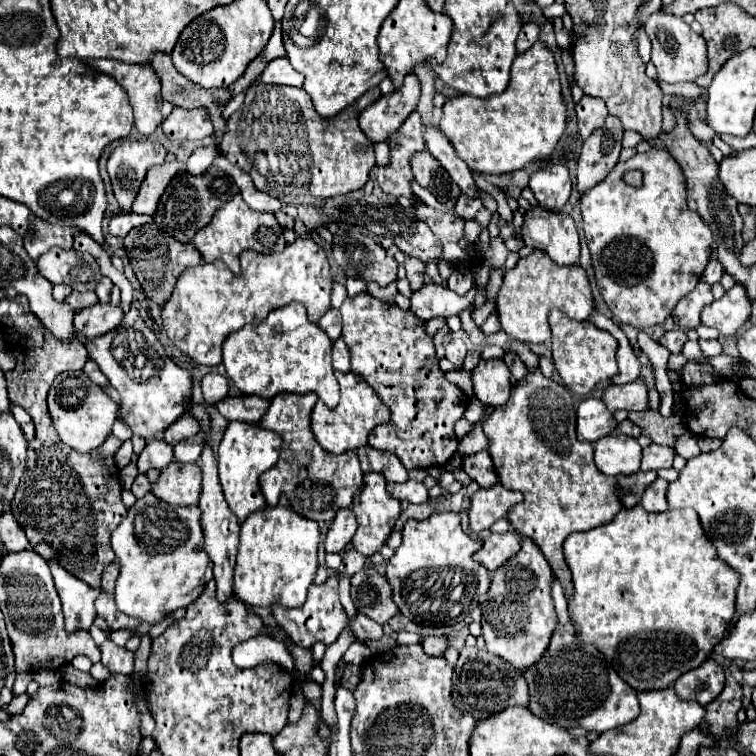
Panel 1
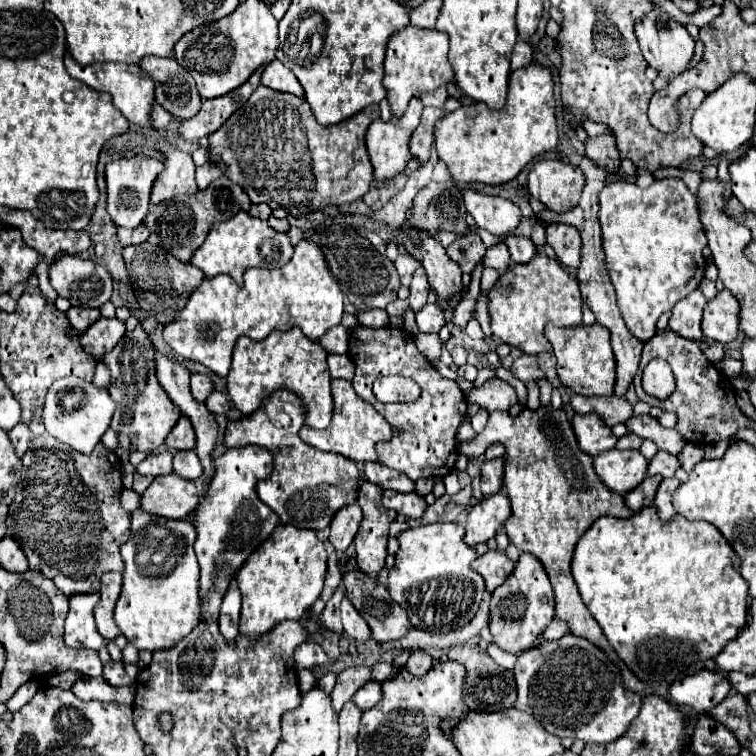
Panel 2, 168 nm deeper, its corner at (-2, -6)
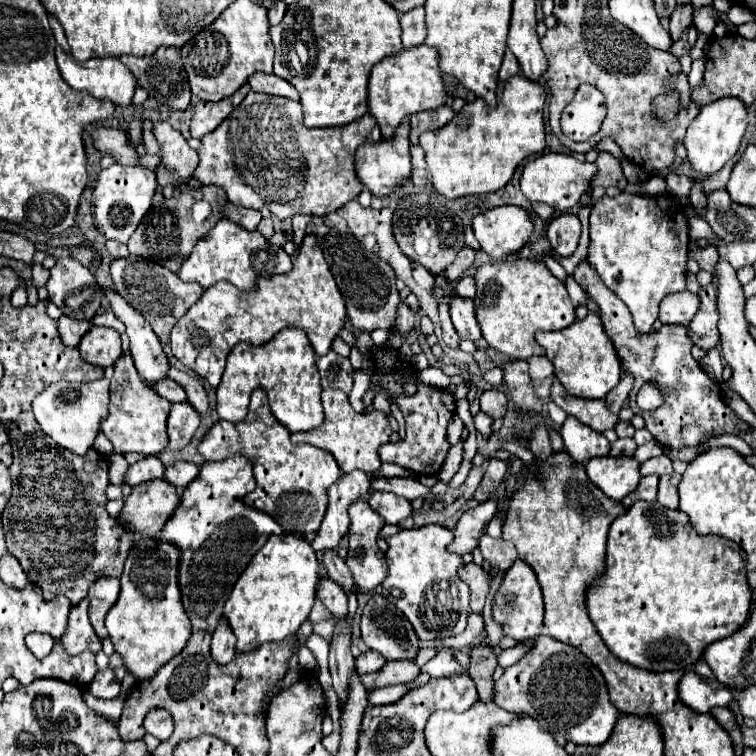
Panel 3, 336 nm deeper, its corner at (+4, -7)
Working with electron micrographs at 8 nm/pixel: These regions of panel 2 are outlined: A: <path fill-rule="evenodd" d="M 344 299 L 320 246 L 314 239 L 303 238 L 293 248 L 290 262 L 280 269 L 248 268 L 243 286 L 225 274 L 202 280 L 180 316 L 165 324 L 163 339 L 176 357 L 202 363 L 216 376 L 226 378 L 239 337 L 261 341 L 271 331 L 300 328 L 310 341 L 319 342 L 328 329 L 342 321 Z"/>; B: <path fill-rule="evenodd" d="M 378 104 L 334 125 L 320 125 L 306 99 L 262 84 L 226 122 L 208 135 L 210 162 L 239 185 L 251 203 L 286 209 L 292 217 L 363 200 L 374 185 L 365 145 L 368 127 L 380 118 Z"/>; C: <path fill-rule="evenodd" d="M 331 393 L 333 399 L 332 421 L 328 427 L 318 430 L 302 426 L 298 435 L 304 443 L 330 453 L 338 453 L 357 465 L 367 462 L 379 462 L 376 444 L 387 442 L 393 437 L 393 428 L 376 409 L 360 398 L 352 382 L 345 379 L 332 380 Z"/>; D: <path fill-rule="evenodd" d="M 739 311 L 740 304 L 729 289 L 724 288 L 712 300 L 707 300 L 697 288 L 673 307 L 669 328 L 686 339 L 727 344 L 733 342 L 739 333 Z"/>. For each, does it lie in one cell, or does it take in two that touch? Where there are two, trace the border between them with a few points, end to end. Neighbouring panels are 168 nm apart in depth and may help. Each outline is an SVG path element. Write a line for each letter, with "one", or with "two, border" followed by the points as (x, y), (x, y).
A: one
B: one
C: one
D: two, border (708, 300), (702, 310), (700, 324), (701, 333), (708, 341)

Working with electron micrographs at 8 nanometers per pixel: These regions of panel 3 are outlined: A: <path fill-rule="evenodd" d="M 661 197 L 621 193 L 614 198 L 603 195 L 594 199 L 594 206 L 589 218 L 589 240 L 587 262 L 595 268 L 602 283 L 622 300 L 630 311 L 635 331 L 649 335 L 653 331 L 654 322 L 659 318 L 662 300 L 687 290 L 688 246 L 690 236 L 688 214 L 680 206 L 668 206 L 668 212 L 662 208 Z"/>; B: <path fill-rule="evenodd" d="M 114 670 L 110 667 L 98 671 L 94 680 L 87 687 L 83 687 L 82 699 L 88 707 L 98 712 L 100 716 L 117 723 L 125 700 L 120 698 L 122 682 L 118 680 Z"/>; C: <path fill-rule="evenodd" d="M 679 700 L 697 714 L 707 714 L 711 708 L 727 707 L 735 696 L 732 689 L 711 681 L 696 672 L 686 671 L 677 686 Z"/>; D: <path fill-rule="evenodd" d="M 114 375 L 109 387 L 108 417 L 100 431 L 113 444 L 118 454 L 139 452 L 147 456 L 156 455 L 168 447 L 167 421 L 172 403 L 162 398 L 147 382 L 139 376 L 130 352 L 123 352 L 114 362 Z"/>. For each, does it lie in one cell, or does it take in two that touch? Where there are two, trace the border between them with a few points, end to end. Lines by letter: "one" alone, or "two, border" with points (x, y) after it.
A: one
B: two, border (87, 686), (87, 689), (98, 698), (118, 696)
C: one
D: one

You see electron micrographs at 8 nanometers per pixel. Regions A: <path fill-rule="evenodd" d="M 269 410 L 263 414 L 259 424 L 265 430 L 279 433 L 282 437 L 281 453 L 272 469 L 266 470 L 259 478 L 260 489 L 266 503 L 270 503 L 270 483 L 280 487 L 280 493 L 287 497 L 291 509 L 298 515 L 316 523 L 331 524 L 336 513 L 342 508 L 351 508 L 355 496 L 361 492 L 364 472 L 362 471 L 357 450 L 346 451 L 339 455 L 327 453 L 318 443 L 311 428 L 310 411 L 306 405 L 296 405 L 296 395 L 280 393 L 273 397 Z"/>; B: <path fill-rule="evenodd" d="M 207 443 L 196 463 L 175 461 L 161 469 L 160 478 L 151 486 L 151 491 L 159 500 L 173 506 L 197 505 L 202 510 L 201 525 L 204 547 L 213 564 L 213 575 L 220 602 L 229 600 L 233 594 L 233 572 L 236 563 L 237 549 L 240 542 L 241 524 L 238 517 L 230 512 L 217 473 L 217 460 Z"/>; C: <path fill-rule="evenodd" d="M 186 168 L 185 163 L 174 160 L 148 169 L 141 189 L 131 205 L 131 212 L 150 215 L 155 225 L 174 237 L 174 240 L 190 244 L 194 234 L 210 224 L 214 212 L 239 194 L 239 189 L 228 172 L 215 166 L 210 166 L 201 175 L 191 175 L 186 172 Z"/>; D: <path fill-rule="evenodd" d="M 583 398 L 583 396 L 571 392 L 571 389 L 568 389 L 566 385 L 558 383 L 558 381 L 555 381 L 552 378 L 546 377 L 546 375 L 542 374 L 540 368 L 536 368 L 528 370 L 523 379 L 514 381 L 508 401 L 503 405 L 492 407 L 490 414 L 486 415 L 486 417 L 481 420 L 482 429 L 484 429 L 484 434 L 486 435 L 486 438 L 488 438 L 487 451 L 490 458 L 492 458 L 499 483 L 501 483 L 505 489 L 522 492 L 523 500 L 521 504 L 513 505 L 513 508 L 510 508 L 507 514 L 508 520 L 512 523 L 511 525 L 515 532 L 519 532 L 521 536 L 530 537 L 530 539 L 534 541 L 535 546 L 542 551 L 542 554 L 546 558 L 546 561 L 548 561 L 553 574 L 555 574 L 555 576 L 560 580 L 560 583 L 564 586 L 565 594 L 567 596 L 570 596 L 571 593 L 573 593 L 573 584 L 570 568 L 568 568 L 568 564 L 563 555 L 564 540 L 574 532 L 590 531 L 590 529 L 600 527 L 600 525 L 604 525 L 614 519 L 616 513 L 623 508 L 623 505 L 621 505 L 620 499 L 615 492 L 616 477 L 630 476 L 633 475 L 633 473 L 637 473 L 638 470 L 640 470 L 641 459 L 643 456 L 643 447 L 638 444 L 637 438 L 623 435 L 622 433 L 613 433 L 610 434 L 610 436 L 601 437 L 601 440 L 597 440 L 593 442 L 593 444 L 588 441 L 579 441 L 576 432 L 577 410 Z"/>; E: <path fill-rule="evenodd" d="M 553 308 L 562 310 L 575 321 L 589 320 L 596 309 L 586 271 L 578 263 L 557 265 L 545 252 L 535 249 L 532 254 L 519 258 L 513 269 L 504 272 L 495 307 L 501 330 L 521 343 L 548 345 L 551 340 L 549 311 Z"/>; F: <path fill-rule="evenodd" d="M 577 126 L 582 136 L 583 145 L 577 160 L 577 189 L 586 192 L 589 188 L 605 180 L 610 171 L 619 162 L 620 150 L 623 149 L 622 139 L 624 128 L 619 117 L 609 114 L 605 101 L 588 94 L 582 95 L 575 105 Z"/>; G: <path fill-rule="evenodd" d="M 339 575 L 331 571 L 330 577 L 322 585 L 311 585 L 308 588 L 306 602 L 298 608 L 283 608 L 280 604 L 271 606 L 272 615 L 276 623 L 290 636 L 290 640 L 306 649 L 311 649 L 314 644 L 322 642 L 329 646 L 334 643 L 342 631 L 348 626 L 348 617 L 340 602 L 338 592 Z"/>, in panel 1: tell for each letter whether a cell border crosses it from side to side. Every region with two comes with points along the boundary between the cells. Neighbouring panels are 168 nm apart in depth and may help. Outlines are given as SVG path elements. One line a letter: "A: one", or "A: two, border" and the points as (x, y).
A: one
B: two, border (195, 463), (201, 470), (201, 491), (197, 504)
C: two, border (185, 171), (179, 172), (161, 193), (153, 217)
D: two, border (593, 444), (592, 458), (595, 465), (607, 475), (612, 475), (615, 478)
E: one
F: two, border (609, 114), (605, 117), (604, 123), (600, 127), (595, 128), (583, 140)
G: one

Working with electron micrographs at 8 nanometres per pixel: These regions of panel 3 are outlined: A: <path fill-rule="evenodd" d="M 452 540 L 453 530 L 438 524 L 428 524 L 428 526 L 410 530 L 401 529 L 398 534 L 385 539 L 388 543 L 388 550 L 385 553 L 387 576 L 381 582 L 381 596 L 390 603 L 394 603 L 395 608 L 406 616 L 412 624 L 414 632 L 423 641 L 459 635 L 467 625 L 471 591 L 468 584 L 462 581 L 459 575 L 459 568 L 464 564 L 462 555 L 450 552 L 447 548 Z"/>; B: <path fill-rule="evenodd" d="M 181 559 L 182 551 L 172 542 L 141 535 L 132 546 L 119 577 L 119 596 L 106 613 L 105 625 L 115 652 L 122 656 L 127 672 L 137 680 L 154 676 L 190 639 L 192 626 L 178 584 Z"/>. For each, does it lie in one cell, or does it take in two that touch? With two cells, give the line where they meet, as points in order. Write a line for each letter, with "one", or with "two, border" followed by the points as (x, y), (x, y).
A: one
B: one

